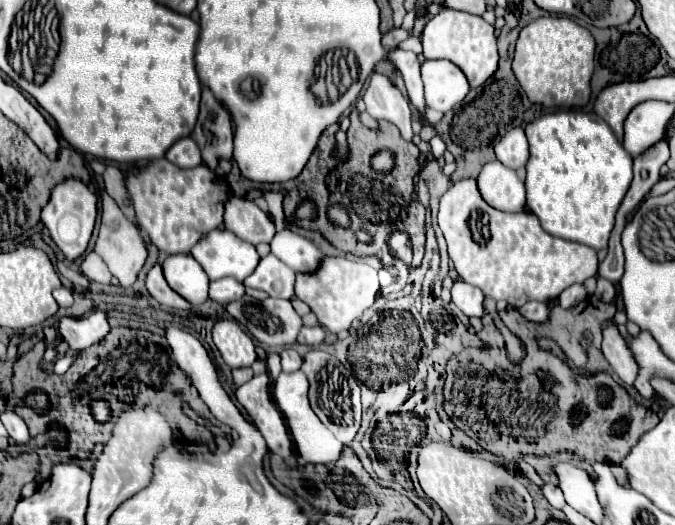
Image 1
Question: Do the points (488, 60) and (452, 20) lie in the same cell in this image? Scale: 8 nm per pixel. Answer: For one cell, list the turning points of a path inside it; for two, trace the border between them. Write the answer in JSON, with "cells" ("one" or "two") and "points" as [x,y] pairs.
{"cells":"one","points":[[474,55]]}

